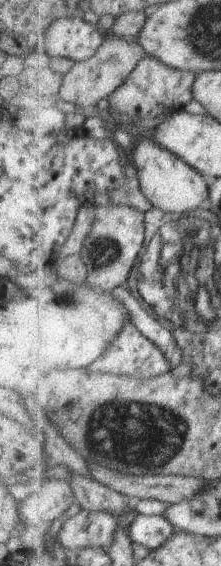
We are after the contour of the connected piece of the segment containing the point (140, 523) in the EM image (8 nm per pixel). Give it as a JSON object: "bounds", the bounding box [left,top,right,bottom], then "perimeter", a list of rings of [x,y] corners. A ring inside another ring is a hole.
{"bounds":[130,513,176,550],"perimeter":[[[139,513],[130,525],[132,542],[146,546],[149,550],[159,549],[176,532],[175,526],[162,515]]]}

